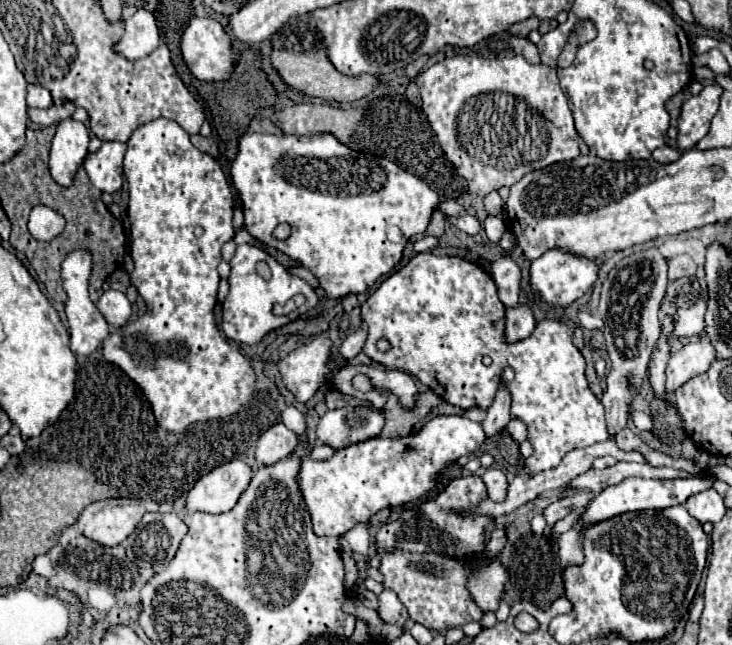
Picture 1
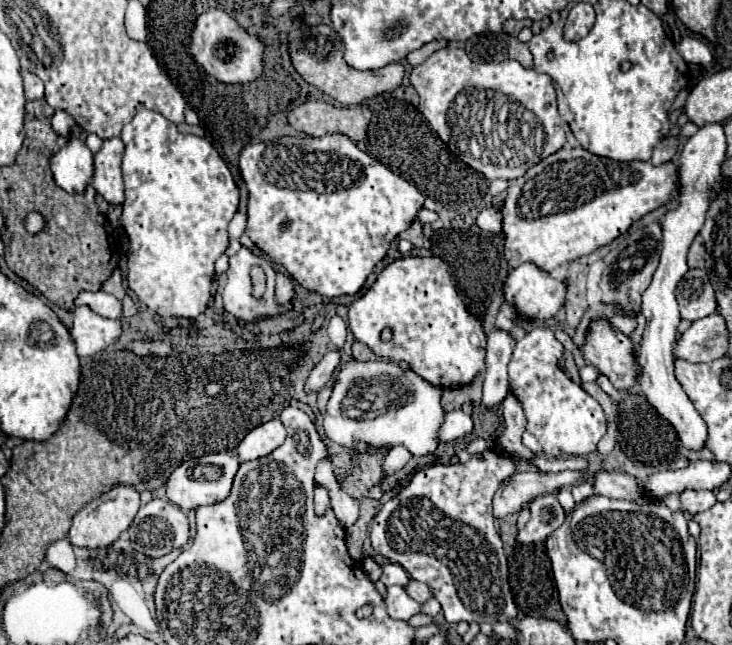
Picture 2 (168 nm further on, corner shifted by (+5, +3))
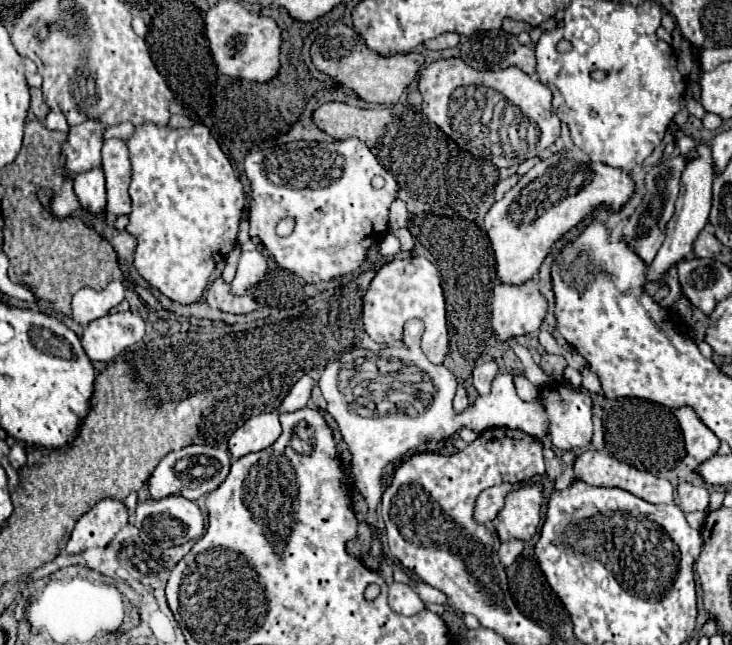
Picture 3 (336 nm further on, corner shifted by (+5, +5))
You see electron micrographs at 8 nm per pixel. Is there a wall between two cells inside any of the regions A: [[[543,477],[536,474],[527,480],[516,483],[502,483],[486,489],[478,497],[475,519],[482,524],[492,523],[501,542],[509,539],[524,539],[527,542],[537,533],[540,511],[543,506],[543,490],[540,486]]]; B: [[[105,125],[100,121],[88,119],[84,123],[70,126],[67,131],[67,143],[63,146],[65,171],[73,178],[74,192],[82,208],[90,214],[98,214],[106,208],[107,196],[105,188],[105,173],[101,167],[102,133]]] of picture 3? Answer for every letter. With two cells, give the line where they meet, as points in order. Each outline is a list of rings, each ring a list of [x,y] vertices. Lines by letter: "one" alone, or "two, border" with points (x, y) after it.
A: two, border (539, 485), (528, 485), (513, 490), (506, 497), (503, 506), (492, 519), (492, 522)
B: two, border (100, 166), (94, 165), (91, 168), (77, 172), (72, 177)

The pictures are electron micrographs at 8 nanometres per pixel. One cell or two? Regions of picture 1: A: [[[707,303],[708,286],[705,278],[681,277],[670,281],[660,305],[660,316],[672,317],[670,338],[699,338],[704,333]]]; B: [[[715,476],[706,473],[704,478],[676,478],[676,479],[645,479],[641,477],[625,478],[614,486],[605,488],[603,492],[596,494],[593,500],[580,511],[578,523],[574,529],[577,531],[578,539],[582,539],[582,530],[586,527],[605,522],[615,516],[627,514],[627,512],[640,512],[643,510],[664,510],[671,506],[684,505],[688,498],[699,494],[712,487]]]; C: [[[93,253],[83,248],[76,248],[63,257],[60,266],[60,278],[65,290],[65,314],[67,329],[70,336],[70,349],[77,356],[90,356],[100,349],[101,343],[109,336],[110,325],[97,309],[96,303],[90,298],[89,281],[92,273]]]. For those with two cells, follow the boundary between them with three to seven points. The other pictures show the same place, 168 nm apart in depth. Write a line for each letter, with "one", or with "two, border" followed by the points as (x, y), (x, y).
A: one
B: one
C: one

